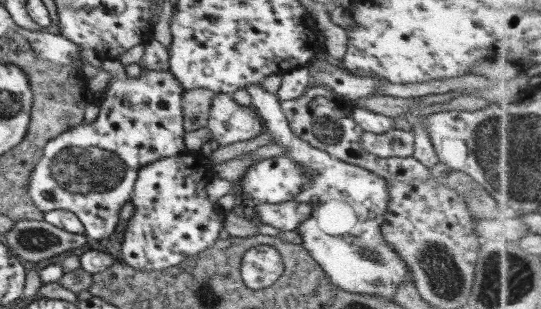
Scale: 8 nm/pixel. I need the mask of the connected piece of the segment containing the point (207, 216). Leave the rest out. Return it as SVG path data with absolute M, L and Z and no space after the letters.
M185 149L178 156L168 156L144 165L138 171L131 202L136 211L130 219L122 242L122 262L138 271L162 271L180 265L184 260L207 251L219 238L227 214L217 203L212 203L206 185L215 177L215 169L208 157L199 151Z

